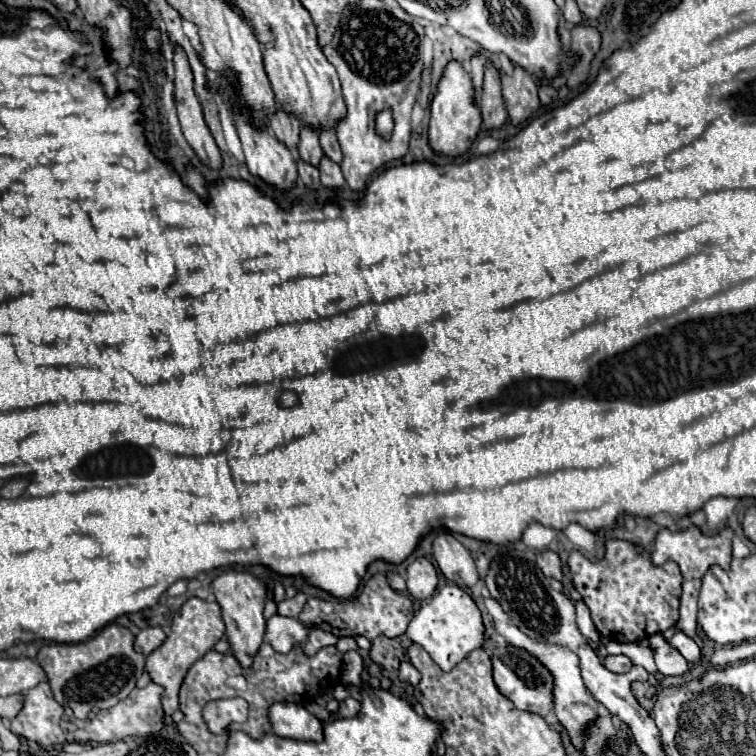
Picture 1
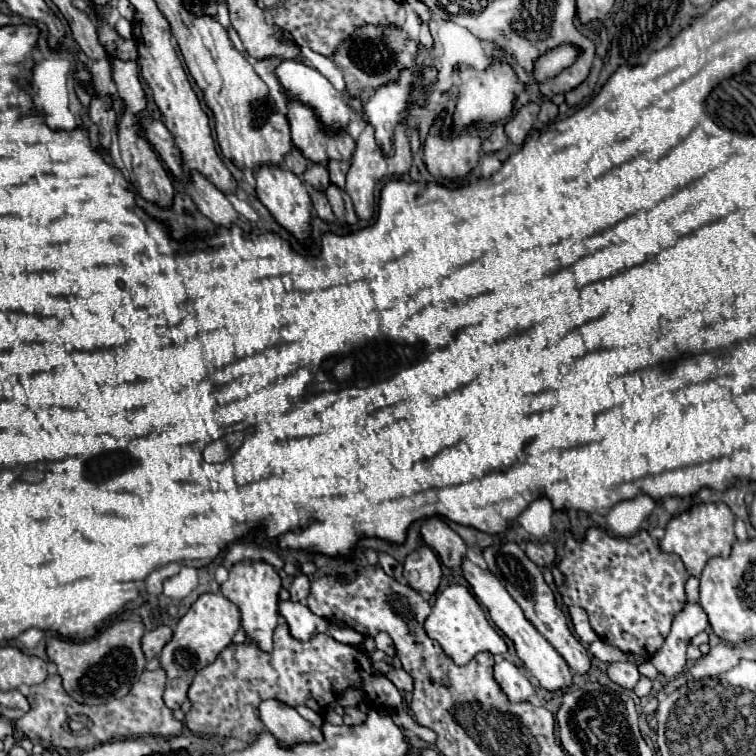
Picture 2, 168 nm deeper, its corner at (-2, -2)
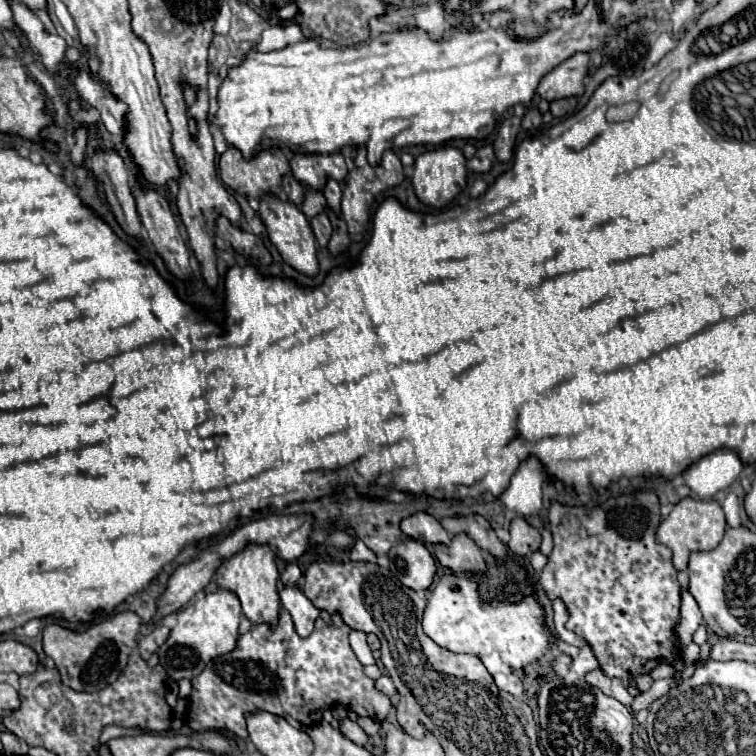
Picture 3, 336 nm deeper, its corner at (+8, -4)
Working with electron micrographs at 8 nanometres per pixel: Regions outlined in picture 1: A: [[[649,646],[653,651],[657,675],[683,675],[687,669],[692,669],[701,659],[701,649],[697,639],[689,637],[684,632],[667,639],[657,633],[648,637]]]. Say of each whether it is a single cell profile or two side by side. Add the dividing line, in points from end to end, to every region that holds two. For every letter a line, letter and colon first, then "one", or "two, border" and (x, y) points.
A: two, border (670, 640), (669, 643), (692, 665)

